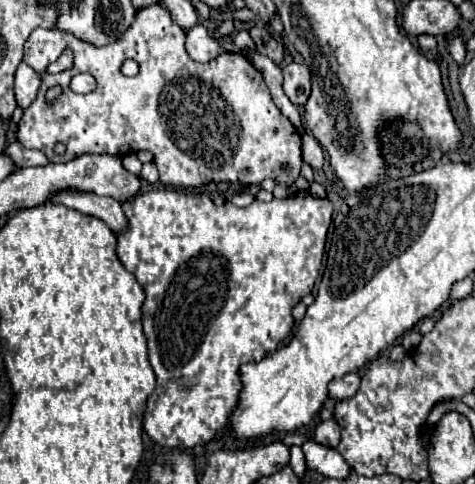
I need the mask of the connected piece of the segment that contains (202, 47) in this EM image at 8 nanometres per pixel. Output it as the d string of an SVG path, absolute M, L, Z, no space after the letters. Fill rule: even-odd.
M196 24L194 28L188 30L186 50L188 50L190 58L196 60L196 62L208 62L208 60L212 60L212 58L216 58L218 54L224 52L220 48L220 44L210 36L208 28L202 26L202 24Z

